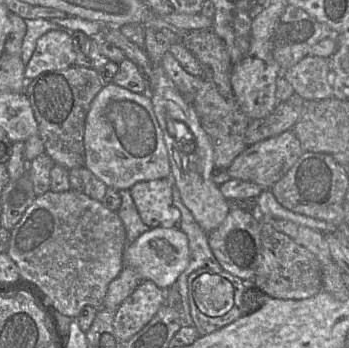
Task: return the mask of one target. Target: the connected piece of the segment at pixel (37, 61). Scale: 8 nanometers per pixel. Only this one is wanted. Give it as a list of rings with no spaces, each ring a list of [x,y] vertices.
[[[69,29],[50,30],[38,39],[32,57],[25,66],[27,80],[45,72],[66,70],[75,65],[73,40],[64,30]]]

